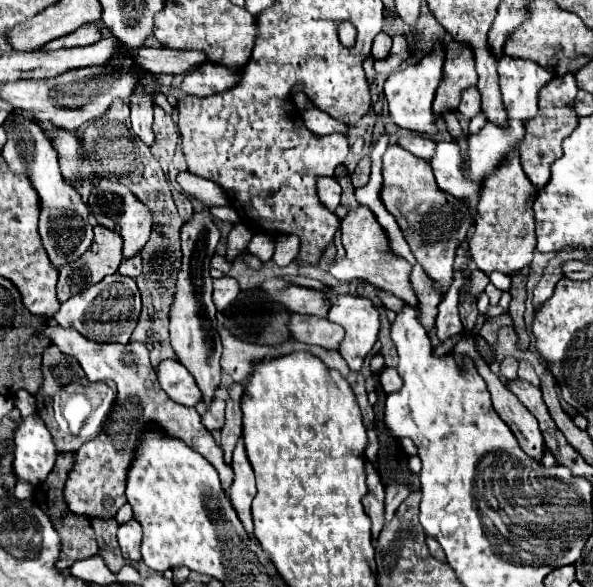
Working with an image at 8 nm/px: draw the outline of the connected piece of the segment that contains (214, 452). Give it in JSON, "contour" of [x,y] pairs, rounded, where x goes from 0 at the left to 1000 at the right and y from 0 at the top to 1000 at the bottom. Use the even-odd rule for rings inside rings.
{"contour":[[[84,554],[78,560],[84,567],[84,578],[105,601],[132,612],[138,629],[145,632],[145,642],[152,649],[175,649],[189,646],[199,656],[199,680],[192,683],[192,697],[185,700],[185,710],[179,714],[179,724],[172,727],[172,738],[145,751],[132,768],[128,768],[128,792],[111,819],[108,833],[108,850],[118,864],[118,871],[132,877],[148,877],[148,881],[192,881],[196,871],[212,857],[209,843],[209,826],[212,826],[212,792],[219,789],[219,765],[226,765],[226,744],[233,738],[233,724],[239,717],[266,717],[283,738],[293,738],[304,744],[314,758],[320,758],[327,768],[334,768],[341,779],[347,779],[364,802],[371,806],[374,833],[384,836],[391,826],[391,796],[384,796],[374,782],[374,765],[364,758],[358,748],[354,734],[341,724],[337,704],[327,693],[310,693],[290,683],[266,656],[263,632],[253,622],[250,612],[250,595],[239,584],[162,584],[125,560],[105,560],[98,554]]]}

